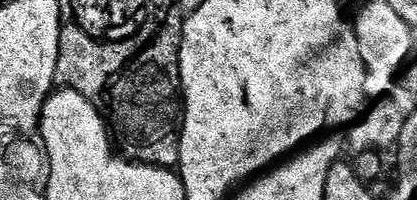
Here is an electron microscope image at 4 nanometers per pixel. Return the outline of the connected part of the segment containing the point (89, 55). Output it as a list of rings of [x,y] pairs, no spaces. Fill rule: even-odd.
[[[70,22],[65,25],[60,34],[58,43],[58,75],[57,79],[62,80],[67,89],[78,92],[86,99],[89,104],[94,105],[99,112],[104,110],[104,94],[108,84],[116,84],[116,78],[112,78],[114,70],[124,62],[130,52],[136,48],[136,42],[146,40],[148,22],[143,23],[133,34],[126,37],[125,40],[115,40],[113,42],[103,42],[93,40],[87,32],[82,31],[77,23]],[[100,46],[100,60],[98,60],[98,47]]]

